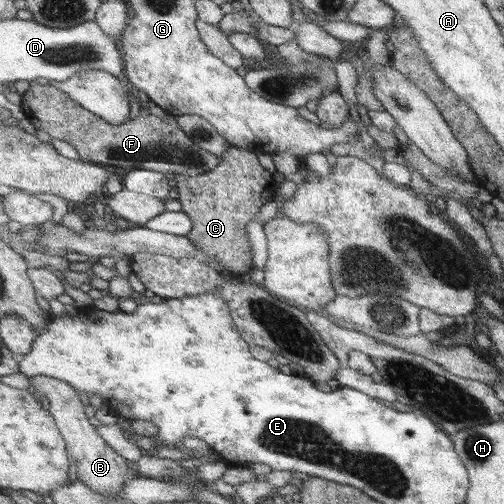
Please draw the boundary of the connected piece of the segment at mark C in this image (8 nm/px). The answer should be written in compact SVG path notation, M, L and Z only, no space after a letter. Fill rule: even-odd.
M231 146L219 157L217 168L200 179L178 178L178 200L193 219L193 230L187 236L207 261L217 259L223 270L244 274L255 267L255 252L247 237L247 224L263 210L263 204L273 202L278 183L273 173L259 164L257 153Z

